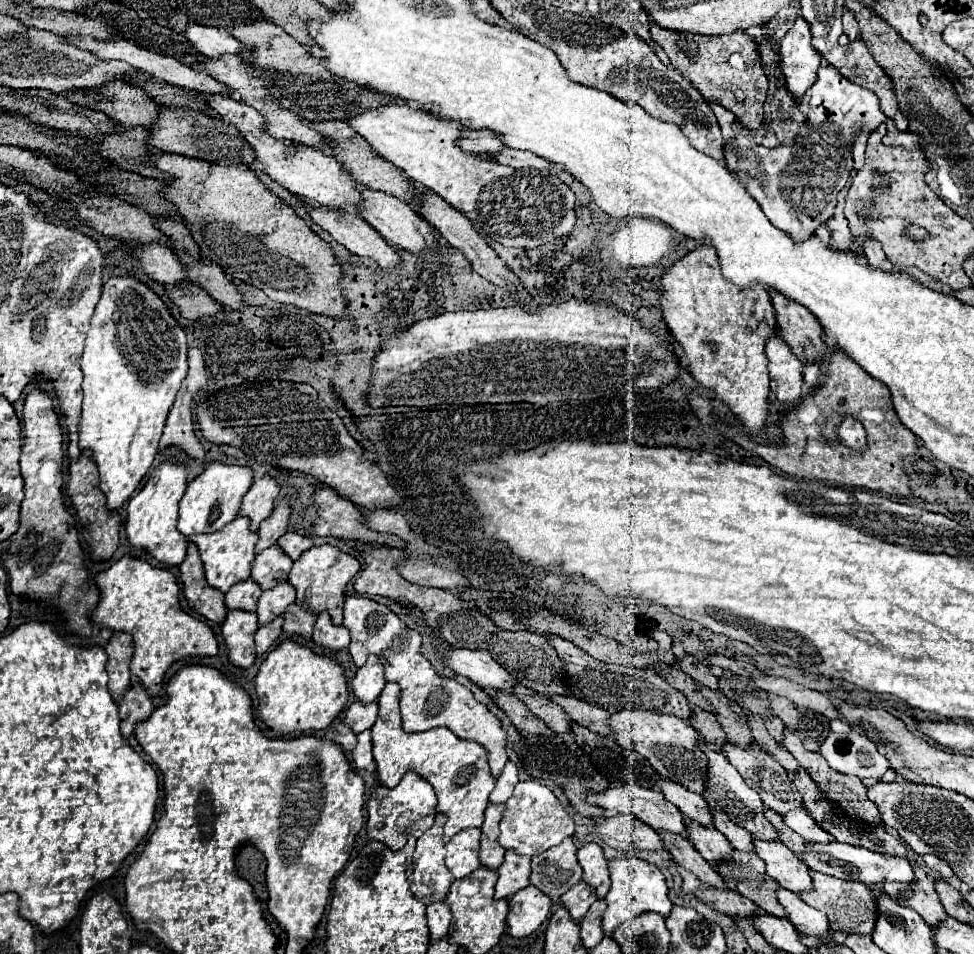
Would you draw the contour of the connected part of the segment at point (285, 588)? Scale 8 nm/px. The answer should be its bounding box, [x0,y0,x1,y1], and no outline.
[257,580,295,624]

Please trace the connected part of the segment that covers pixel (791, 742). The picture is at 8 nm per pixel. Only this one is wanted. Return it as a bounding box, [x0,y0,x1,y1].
[783,732,883,826]

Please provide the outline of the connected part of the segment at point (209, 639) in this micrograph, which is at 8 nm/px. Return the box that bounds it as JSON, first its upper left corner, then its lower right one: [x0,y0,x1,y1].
[91,554,217,694]

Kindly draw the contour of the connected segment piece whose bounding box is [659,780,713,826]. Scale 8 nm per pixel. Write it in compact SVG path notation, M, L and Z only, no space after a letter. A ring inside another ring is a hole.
M671 780L659 782L659 788L661 788L663 796L671 804L675 804L687 818L691 818L691 820L695 820L697 824L703 824L703 826L713 826L713 814L711 814L709 804L703 800L703 796L689 792L687 788L683 788L683 786L679 786Z

